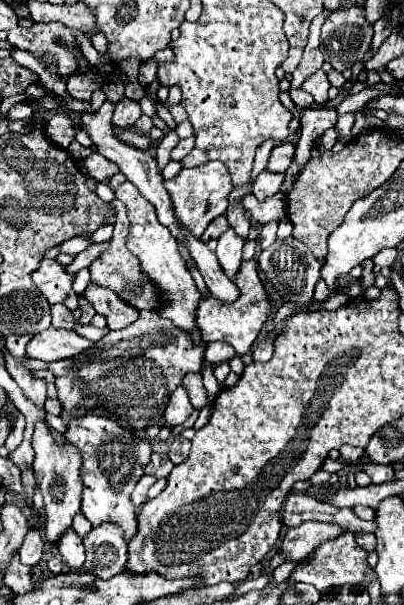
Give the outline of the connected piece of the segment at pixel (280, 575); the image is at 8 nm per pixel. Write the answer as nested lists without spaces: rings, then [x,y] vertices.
[[[285,561],[285,563],[281,563],[275,571],[273,571],[273,585],[277,585],[277,583],[281,583],[281,581],[285,581],[291,573],[293,573],[293,567],[295,567],[297,563],[293,563],[293,561]]]

